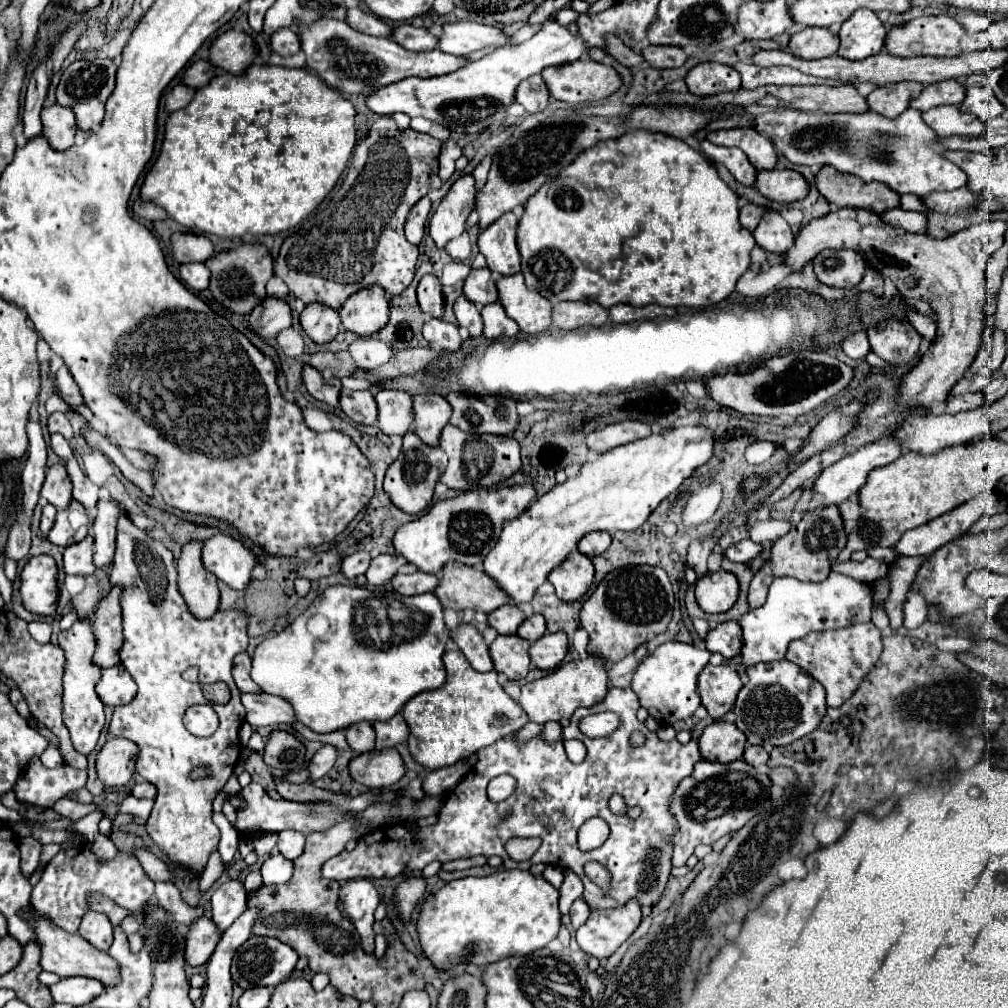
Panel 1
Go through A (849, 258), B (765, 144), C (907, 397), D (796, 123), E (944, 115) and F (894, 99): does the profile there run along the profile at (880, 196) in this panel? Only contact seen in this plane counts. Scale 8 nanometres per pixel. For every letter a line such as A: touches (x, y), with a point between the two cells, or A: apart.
A: apart
B: apart
C: touches (860, 208)
D: touches (861, 178)
E: apart
F: apart

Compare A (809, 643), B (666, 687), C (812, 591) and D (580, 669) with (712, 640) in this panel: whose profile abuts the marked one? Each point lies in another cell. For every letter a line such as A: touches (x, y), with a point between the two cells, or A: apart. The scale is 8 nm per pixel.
A: apart
B: touches (706, 648)
C: touches (741, 635)
D: apart

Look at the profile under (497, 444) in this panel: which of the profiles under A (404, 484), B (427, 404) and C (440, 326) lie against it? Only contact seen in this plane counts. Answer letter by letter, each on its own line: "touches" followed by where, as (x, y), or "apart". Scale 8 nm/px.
A: touches (447, 460)
B: touches (440, 433)
C: apart

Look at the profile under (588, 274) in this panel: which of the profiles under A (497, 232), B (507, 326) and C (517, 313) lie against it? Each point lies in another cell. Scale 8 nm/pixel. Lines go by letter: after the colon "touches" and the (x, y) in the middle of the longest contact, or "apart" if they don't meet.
A: touches (518, 246)
B: apart
C: touches (535, 290)

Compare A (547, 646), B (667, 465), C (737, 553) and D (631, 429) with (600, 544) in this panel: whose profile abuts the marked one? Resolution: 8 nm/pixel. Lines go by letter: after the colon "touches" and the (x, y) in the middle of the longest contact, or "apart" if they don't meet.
A: apart
B: touches (590, 532)
C: apart
D: apart

